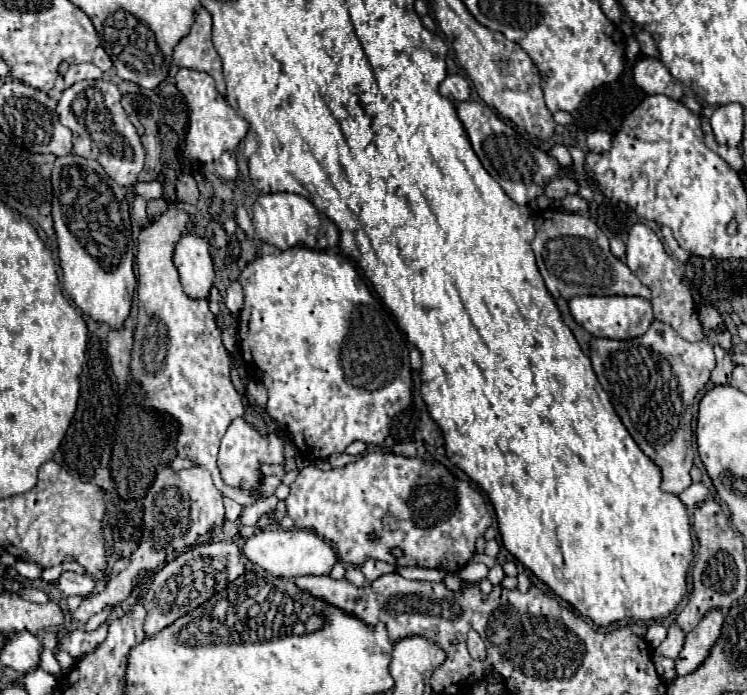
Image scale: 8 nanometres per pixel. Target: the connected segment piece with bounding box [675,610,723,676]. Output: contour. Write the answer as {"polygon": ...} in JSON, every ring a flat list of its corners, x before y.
{"polygon":[[711,610,701,618,701,622,693,628,693,632,685,636,683,650,675,662,677,676,691,674,695,668,699,668,699,664,703,664,703,660,709,656,711,646,717,642,721,634,721,626,723,626,723,614,719,610]]}

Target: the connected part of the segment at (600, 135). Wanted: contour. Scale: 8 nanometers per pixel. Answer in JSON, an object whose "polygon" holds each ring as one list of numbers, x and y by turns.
{"polygon":[[591,132,587,136,587,146,591,152,607,152,611,148,611,134,609,132]]}

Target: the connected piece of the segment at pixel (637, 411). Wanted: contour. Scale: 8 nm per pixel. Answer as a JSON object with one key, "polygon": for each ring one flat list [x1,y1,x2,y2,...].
{"polygon":[[655,320,643,336,633,340,593,338,589,358,621,422,645,456,659,466,663,474,661,490,669,494,683,492,691,484,691,420,695,398,709,382,709,374,715,368,711,342,687,342,669,324]]}

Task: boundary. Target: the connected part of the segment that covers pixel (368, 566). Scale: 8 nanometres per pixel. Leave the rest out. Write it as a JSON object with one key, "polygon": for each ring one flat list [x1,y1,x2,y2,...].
{"polygon":[[367,560,363,566,361,566,361,572,365,574,367,580,377,580,377,576,383,576,383,574,391,574,391,572,397,572,397,566,393,564,387,564,387,562,377,562,377,560]]}

